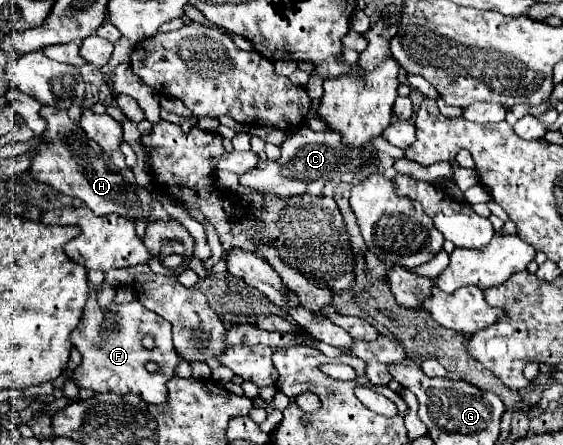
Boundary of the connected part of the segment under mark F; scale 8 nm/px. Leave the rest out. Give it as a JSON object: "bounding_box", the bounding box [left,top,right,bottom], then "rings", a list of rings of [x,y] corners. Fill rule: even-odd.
{"bounding_box":[66,292,180,404],"rings":[[[90,292],[90,298],[84,306],[84,314],[76,330],[72,330],[70,340],[74,348],[82,354],[82,362],[78,368],[66,374],[66,380],[76,384],[78,388],[88,388],[94,394],[100,392],[116,392],[116,394],[136,394],[148,404],[164,404],[168,400],[168,380],[174,378],[176,366],[180,358],[172,344],[172,324],[160,318],[158,314],[144,308],[138,300],[120,304],[120,306],[98,306],[98,294]],[[152,334],[156,336],[154,350],[146,350],[142,346],[142,336]],[[158,362],[160,372],[150,374],[144,364]]]}

